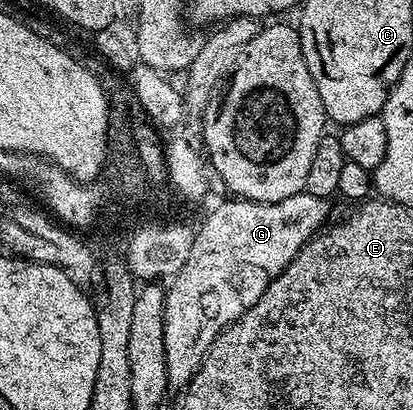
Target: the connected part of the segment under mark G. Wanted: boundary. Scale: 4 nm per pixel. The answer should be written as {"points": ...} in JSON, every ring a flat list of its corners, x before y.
{"points":[[305,191,284,201,275,203,257,203,251,199,228,197,218,203,206,215,202,224,197,224,192,241,192,250,188,252,188,261,169,280,170,288,165,288,166,309,164,311,164,347,168,365,168,388,171,392,185,392,196,377,196,373,206,360,210,346,225,327,230,327,246,315,256,301,268,289,268,285,279,275,302,248,327,226,330,215,330,203,327,200,310,195]]}

